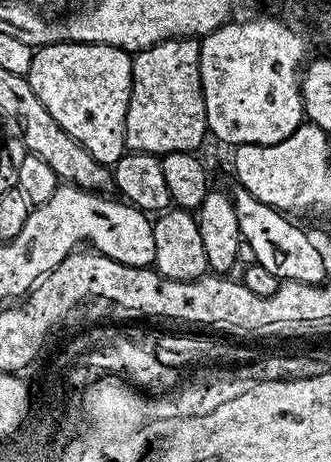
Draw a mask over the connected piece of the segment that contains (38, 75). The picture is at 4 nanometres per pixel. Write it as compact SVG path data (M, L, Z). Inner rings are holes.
M61 41L59 45L41 45L32 54L27 75L34 95L54 115L54 119L75 139L98 163L113 166L122 159L126 151L126 111L132 90L132 57L129 50L113 45L83 45L80 41Z

